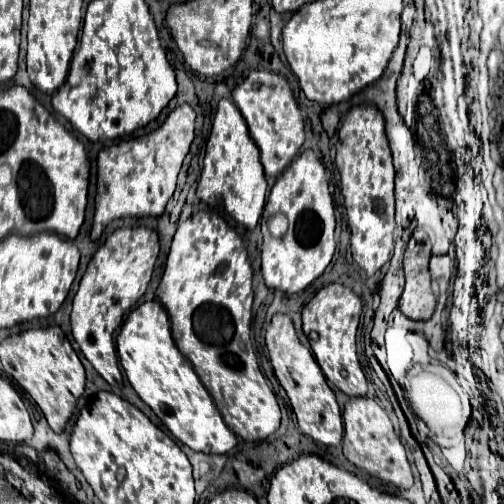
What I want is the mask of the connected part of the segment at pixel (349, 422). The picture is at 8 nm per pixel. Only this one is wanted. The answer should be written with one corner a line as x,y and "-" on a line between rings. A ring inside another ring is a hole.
350,398
342,412
344,418
344,456
350,464
366,470
368,474
390,482
398,488
412,486
412,470
406,458
406,448
394,432
394,426
384,408
372,398

